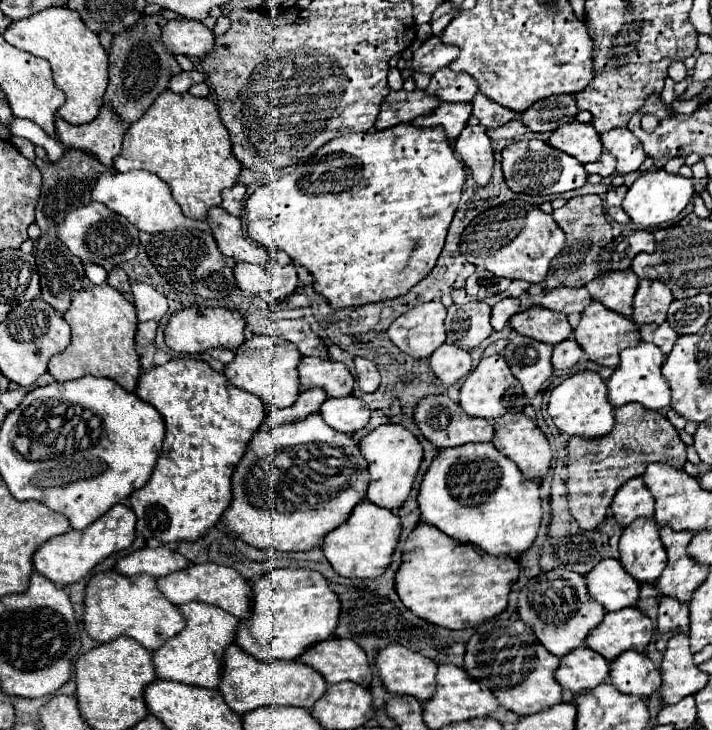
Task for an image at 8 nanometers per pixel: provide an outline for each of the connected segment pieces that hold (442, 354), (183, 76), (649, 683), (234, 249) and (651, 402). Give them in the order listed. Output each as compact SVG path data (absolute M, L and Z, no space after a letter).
M443 343L431 357L429 357L431 371L437 375L437 379L445 385L453 385L459 379L465 379L471 373L471 355L457 347Z
M181 71L179 75L171 77L169 81L169 89L175 91L175 93L185 93L191 85L195 83L203 83L205 81L205 75L199 73L199 71Z
M637 651L621 653L615 661L611 661L611 683L627 693L647 697L655 693L661 685L659 671L651 663L651 659Z
M211 207L205 221L209 223L215 243L223 255L247 263L267 263L267 259L275 253L273 249L267 251L265 247L259 247L255 241L251 241L243 231L241 219L229 215L221 207Z
M641 341L635 347L623 349L619 355L621 355L621 363L617 365L615 373L607 379L607 397L611 405L621 407L625 403L639 403L649 411L667 409L671 403L671 389L661 375L661 367L665 361L665 355L661 353L661 349Z

